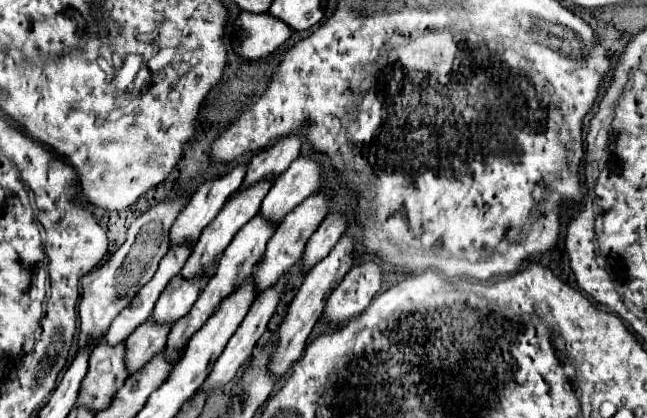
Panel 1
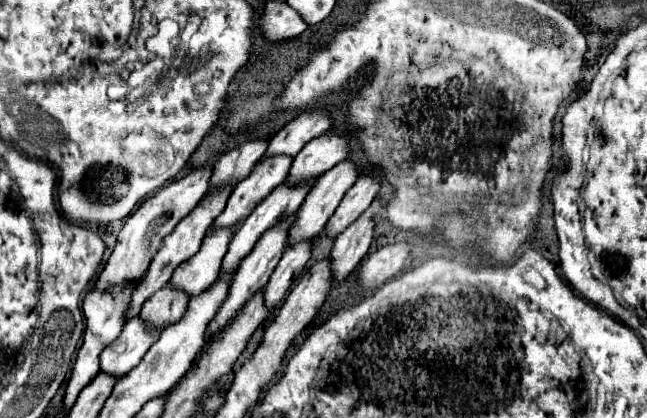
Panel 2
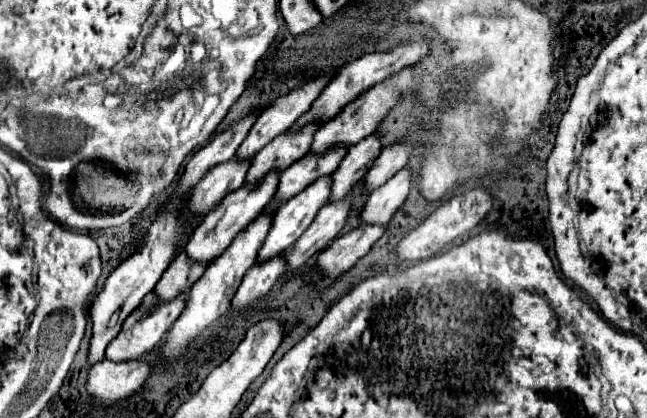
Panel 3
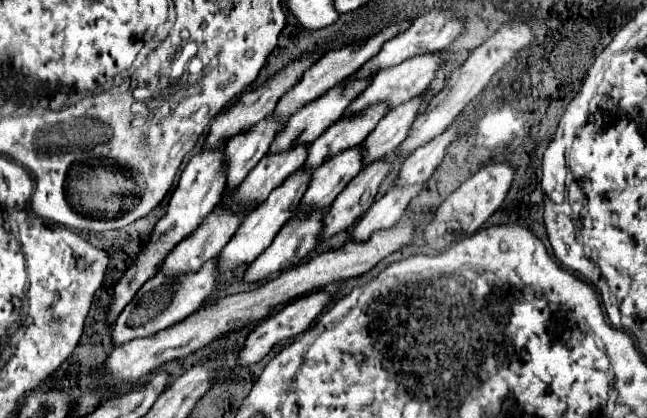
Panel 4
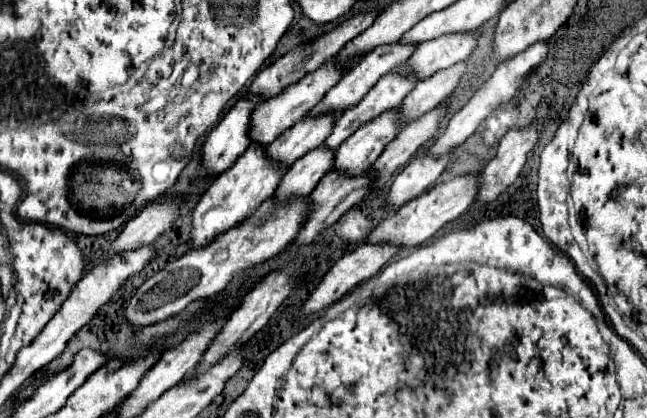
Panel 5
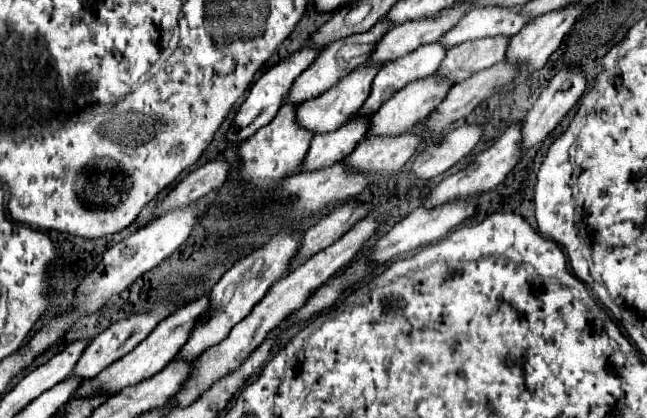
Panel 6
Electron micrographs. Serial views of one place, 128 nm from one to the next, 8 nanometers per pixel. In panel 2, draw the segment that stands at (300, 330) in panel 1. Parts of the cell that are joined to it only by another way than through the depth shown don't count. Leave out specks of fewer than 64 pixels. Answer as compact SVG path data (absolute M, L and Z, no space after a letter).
M374 198L368 210L360 214L356 222L352 222L342 234L338 234L332 248L332 274L334 282L342 282L368 254L368 248L374 238L374 226L380 210L384 208L382 198Z

